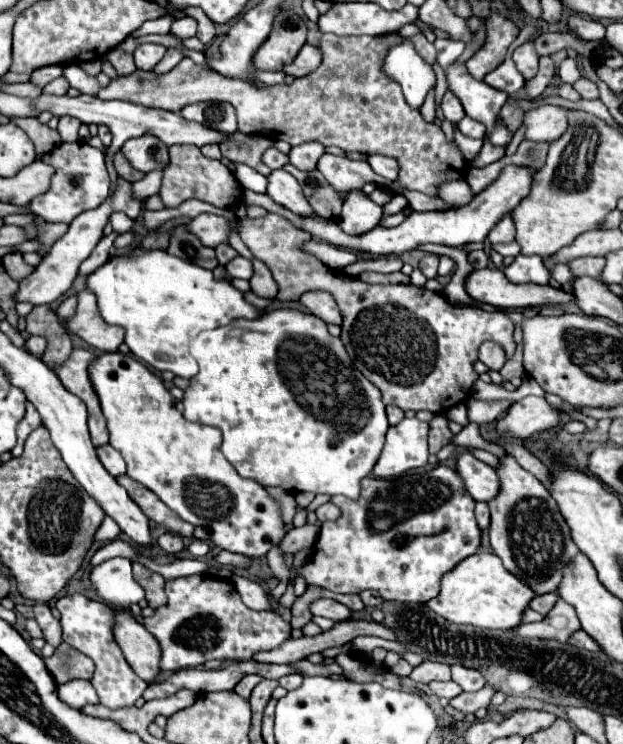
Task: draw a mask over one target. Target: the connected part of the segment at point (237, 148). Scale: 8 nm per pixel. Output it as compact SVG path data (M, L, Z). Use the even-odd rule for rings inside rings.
M232 133L230 141L220 143L220 151L226 159L230 159L232 163L244 163L252 169L256 169L262 175L270 175L272 169L268 169L262 163L262 153L272 145L272 141L268 137L260 137L260 135L242 135L242 133Z

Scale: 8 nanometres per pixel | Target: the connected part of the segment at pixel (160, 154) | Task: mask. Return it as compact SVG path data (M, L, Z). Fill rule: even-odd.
M134 137L128 139L122 149L124 157L128 159L128 163L142 173L150 173L150 171L160 171L168 165L168 147L164 143L160 143L156 137Z

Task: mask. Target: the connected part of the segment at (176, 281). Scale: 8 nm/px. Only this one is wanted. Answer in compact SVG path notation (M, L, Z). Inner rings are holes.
M134 249L128 257L114 257L106 265L98 267L88 277L88 289L92 289L98 297L98 307L110 325L120 325L126 329L126 345L132 355L146 361L150 367L158 371L172 371L180 377L194 377L198 373L198 363L190 353L190 341L202 329L216 329L232 323L232 319L254 319L260 317L260 309L250 305L244 299L244 293L238 291L228 279L216 279L212 271L200 269L194 263L172 257L166 251L144 251Z

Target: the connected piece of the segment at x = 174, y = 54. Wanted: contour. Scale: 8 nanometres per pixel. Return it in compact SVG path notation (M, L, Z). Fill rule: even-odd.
M168 49L166 55L164 55L164 59L156 65L154 73L168 73L168 71L172 71L172 69L180 63L182 57L184 57L184 55L182 55L180 49Z

